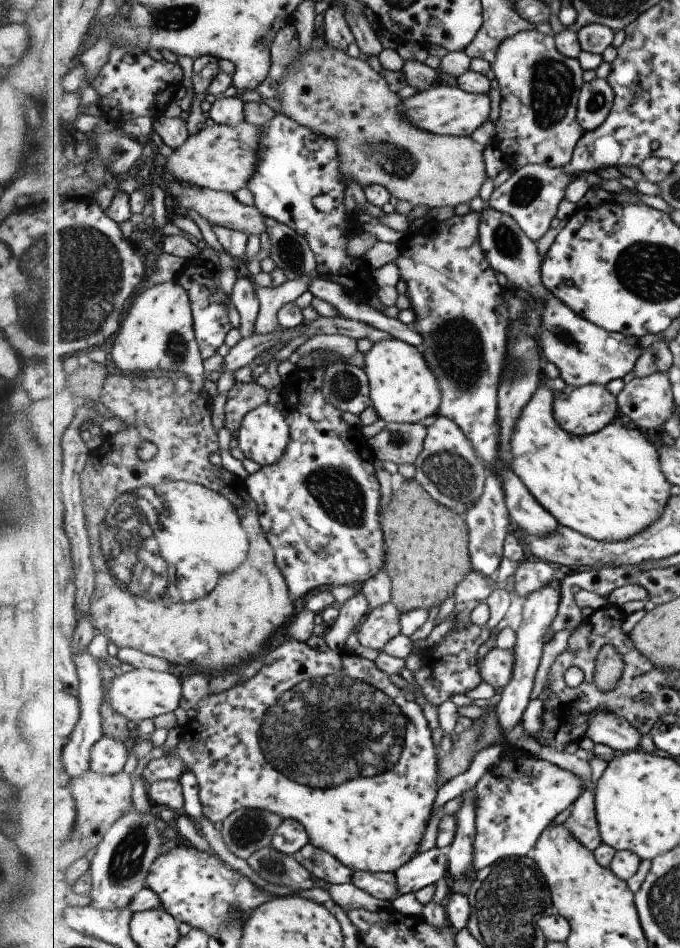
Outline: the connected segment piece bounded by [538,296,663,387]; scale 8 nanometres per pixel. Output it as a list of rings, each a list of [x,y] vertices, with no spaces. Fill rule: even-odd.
[[[552,296],[543,308],[543,324],[538,340],[545,361],[554,363],[567,385],[584,387],[587,385],[606,386],[614,380],[623,379],[634,371],[640,358],[656,342],[663,340],[663,334],[649,335],[642,339],[608,331],[593,324],[571,308],[566,301]]]

